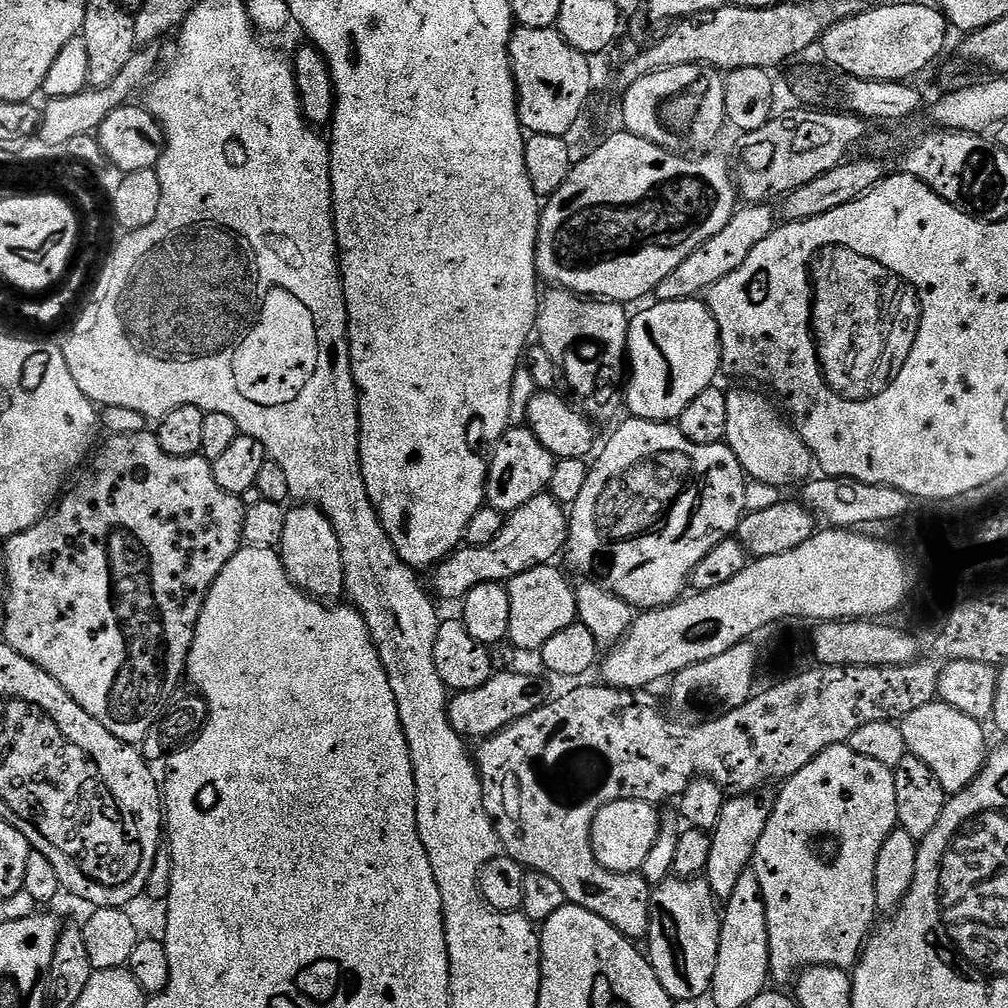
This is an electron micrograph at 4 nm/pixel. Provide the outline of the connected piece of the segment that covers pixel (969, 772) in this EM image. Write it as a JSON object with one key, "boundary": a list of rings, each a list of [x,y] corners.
{"boundary":[[[933,702],[921,706],[919,710],[914,710],[909,716],[899,721],[899,726],[902,730],[902,738],[906,738],[909,753],[922,758],[922,762],[926,762],[926,766],[930,766],[930,770],[934,770],[934,778],[938,778],[938,782],[942,782],[945,793],[961,792],[966,786],[970,786],[970,782],[974,782],[974,778],[986,763],[985,725],[981,721],[962,714],[962,710],[954,710],[954,706],[943,702]]]}

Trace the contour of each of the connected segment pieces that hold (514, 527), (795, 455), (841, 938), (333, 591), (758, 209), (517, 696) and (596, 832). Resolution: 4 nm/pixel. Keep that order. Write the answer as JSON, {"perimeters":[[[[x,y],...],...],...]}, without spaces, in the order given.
{"perimeters":[[[[551,494],[530,498],[526,506],[507,513],[502,530],[494,542],[461,546],[451,556],[435,565],[436,592],[444,600],[463,601],[464,595],[474,586],[504,584],[526,570],[551,565],[556,555],[568,546],[568,517],[565,505],[559,504]]],[[[729,391],[726,395],[724,440],[728,449],[736,455],[745,473],[751,479],[753,476],[760,484],[792,484],[795,480],[803,481],[809,475],[807,472],[814,468],[812,453],[791,423],[786,422],[779,411],[776,413],[759,396],[759,391],[756,392]]],[[[835,744],[826,750],[822,750],[822,754],[818,754],[818,758],[814,758],[806,766],[802,766],[802,770],[798,770],[798,774],[794,774],[788,780],[783,781],[780,797],[775,797],[772,805],[772,813],[770,814],[770,822],[766,822],[766,830],[762,830],[762,838],[758,838],[758,846],[756,853],[750,865],[751,871],[755,872],[758,878],[758,886],[762,886],[762,898],[766,906],[766,922],[768,923],[768,945],[770,946],[770,976],[773,981],[776,980],[780,984],[784,984],[793,979],[797,974],[804,971],[805,968],[813,968],[814,966],[830,966],[831,968],[851,969],[859,960],[861,952],[864,951],[865,943],[873,931],[874,925],[878,920],[878,909],[876,906],[876,895],[874,894],[874,866],[878,866],[878,850],[882,850],[882,842],[886,842],[886,838],[890,838],[892,831],[897,828],[896,819],[898,818],[898,797],[894,795],[894,771],[891,768],[882,766],[882,762],[873,762],[871,758],[862,758],[862,754],[854,754],[854,750],[850,750],[847,744]]],[[[313,504],[292,507],[286,511],[286,527],[284,527],[282,542],[278,549],[280,560],[289,578],[301,590],[321,602],[332,602],[343,597],[346,589],[342,546],[338,546],[338,534],[334,534],[334,526],[330,526],[330,518],[326,518],[324,511]]],[[[745,203],[737,207],[730,222],[726,222],[726,226],[722,226],[722,230],[714,234],[714,238],[695,248],[686,258],[686,262],[682,262],[682,266],[674,270],[674,274],[662,278],[654,293],[655,299],[657,301],[690,300],[707,293],[708,289],[722,282],[726,274],[734,274],[734,270],[738,270],[738,266],[742,266],[746,258],[750,258],[750,250],[754,250],[754,246],[758,246],[758,242],[762,242],[762,238],[769,236],[773,228],[777,227],[778,216],[776,220],[775,214],[768,207],[767,203]]],[[[518,671],[497,672],[485,684],[478,686],[478,690],[455,693],[448,701],[450,726],[465,738],[487,738],[540,707],[542,697],[535,678]]],[[[629,798],[601,804],[595,809],[590,820],[592,849],[594,858],[598,858],[598,862],[606,870],[622,874],[640,871],[642,862],[646,862],[646,854],[650,854],[658,838],[662,819],[661,813],[656,813],[652,804],[655,803],[644,798]]]]}

